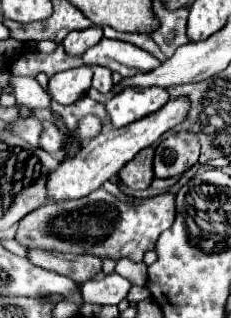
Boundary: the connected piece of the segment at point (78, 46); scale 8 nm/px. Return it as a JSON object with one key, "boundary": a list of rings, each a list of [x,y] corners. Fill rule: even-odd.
{"boundary":[[[93,25],[89,29],[81,29],[81,31],[71,31],[65,41],[63,47],[67,49],[69,55],[81,55],[85,49],[97,45],[103,39],[103,29]]]}

